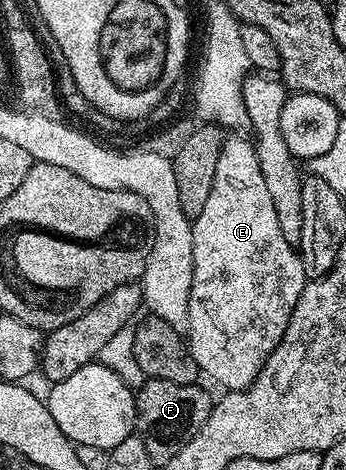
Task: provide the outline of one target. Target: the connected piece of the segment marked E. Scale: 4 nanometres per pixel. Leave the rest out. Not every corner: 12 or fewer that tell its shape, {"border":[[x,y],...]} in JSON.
{"border":[[226,136],[193,222],[187,344],[225,391],[306,283],[252,140]]}

